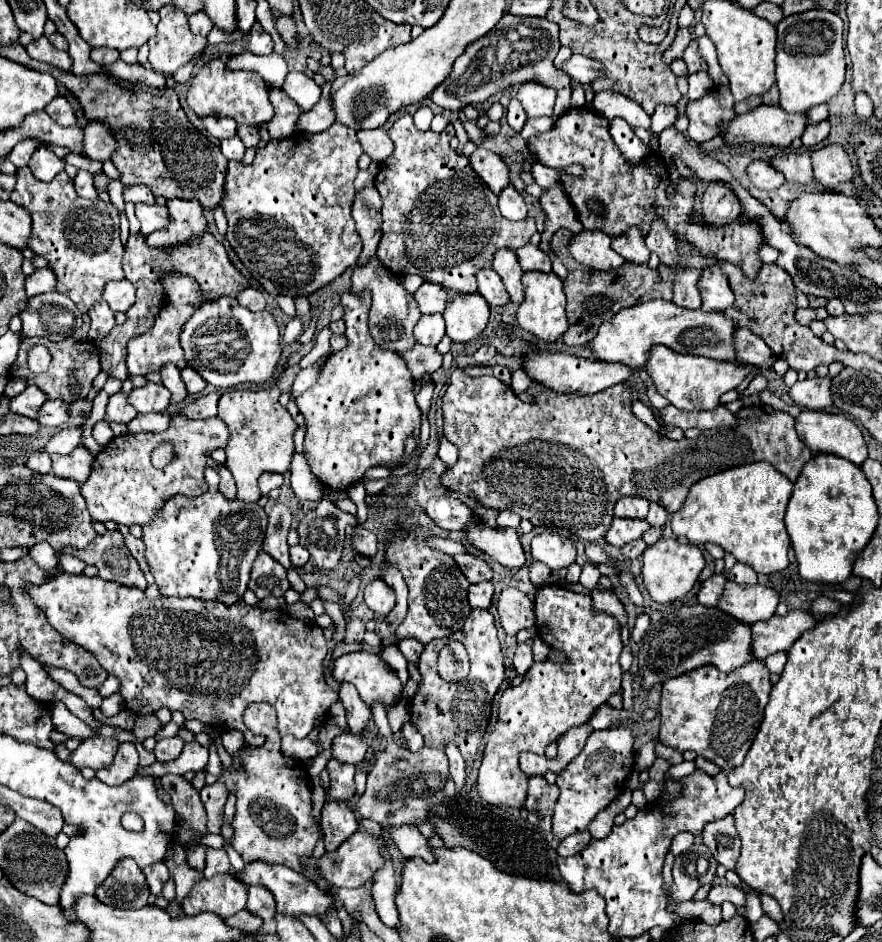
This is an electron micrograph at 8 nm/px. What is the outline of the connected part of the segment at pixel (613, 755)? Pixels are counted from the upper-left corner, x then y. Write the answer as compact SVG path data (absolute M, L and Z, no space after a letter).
M627 726L593 732L575 760L557 776L559 800L553 816L553 836L563 840L575 832L585 832L595 816L605 810L623 790L625 778L633 770L633 734Z

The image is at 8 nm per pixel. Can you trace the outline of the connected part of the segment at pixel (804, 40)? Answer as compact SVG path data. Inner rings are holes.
M807 10L777 24L777 86L781 92L781 108L785 112L805 114L807 110L827 104L843 86L845 54L843 54L843 20L829 10Z

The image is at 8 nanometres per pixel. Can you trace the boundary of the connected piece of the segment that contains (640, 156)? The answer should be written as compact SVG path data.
M613 118L611 126L609 126L609 132L611 132L611 138L615 140L621 156L625 158L625 162L631 168L639 166L649 156L649 148L635 136L633 128L625 120Z

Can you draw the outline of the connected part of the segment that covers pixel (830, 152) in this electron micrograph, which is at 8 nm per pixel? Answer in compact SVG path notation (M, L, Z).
M831 144L811 152L815 180L825 188L835 188L853 178L853 166L843 146Z

